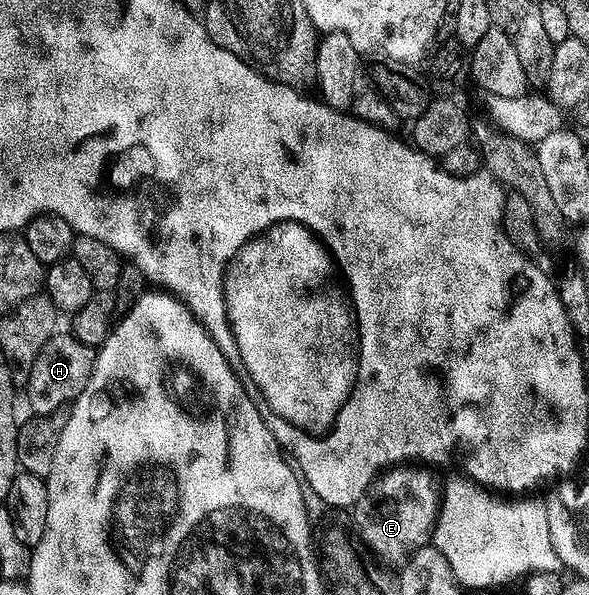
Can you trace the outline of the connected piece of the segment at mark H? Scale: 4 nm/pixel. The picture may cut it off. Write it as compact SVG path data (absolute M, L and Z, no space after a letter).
M57 331L52 338L38 351L38 359L27 366L28 373L28 405L36 415L53 413L65 408L75 401L76 396L90 383L90 375L94 371L97 350L80 341L70 331Z

